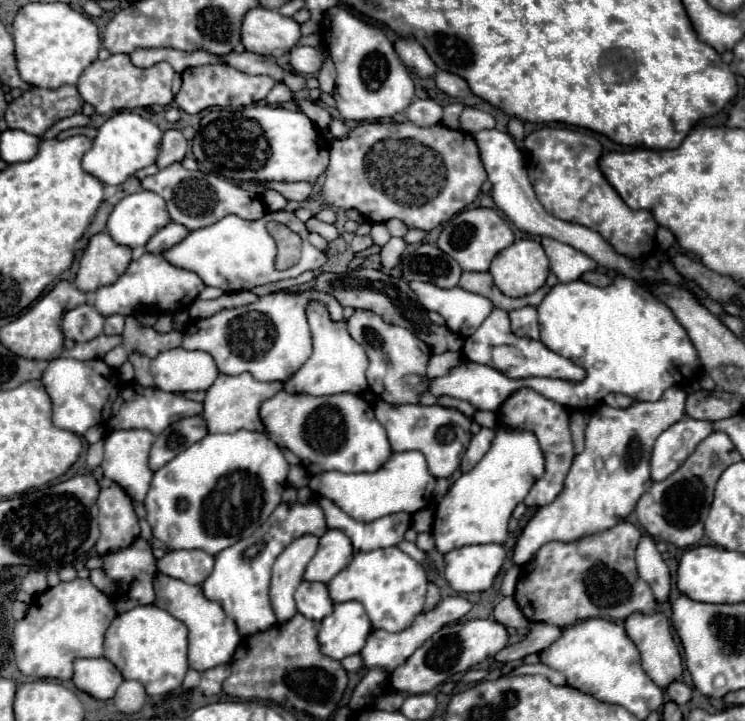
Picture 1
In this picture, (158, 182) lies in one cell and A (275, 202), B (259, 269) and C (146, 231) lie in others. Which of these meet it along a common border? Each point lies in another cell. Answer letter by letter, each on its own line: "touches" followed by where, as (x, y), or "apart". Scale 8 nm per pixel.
A: touches (263, 201)
B: touches (227, 215)
C: touches (163, 198)

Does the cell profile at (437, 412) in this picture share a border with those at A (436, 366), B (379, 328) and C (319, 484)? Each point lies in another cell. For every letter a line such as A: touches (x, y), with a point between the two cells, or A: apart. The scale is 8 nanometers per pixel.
A: apart
B: touches (395, 403)
C: touches (424, 459)

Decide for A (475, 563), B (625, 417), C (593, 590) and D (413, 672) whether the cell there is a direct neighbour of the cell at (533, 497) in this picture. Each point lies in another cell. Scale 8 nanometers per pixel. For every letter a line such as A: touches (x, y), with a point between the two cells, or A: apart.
A: apart
B: touches (562, 486)
C: apart
D: apart

